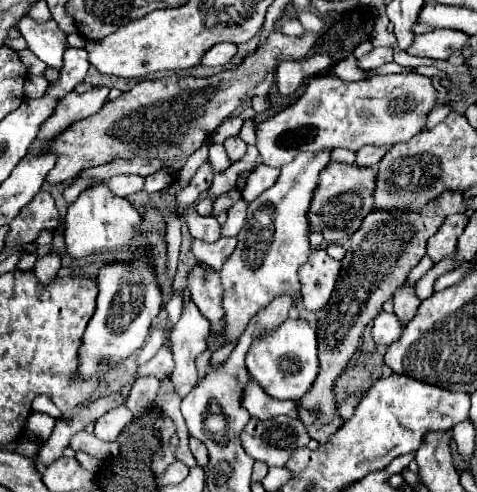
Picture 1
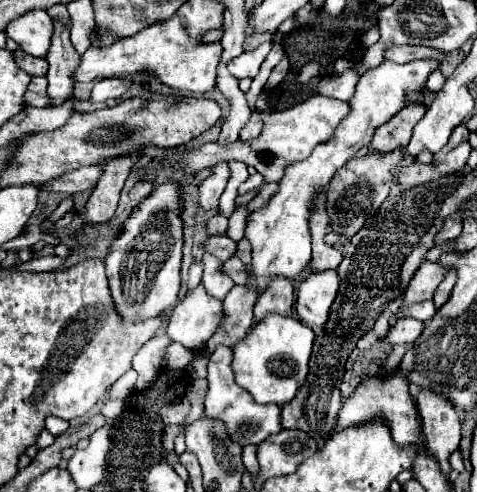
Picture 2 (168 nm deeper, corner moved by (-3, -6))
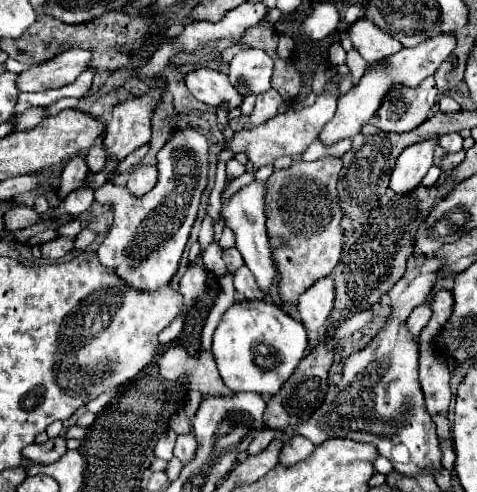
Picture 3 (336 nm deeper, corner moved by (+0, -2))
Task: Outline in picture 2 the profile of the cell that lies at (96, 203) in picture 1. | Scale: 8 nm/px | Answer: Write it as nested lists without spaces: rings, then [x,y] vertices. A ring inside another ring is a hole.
[[[121,156],[121,160],[105,162],[105,174],[99,178],[99,184],[91,192],[81,218],[91,224],[105,224],[115,216],[121,188],[131,172],[131,164],[137,162],[139,156]]]

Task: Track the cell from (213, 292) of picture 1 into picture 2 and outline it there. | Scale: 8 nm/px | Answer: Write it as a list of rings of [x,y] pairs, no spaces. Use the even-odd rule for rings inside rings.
[[[219,344],[211,352],[207,380],[209,380],[209,392],[207,392],[207,398],[205,398],[205,416],[221,418],[225,422],[225,428],[227,428],[229,436],[235,442],[239,442],[243,446],[259,444],[269,434],[283,430],[283,426],[281,426],[281,408],[277,404],[265,404],[265,406],[257,404],[253,400],[253,396],[235,382],[233,368],[231,368],[231,348],[229,346]]]

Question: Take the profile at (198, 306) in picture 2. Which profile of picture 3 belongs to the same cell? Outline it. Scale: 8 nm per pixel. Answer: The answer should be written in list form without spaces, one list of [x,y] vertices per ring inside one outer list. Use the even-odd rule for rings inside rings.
[[[192,264],[184,272],[184,276],[180,280],[180,292],[184,294],[184,300],[186,300],[184,312],[194,304],[194,300],[198,296],[202,296],[206,292],[206,274],[208,274],[208,270],[204,268],[204,264]]]

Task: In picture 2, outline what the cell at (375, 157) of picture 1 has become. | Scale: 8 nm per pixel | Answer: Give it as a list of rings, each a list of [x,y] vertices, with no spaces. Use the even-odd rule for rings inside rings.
[[[419,104],[415,108],[403,108],[399,110],[389,122],[385,122],[381,128],[377,128],[369,148],[377,154],[389,154],[393,150],[405,148],[411,140],[413,126],[417,124],[419,118],[423,118],[425,106]]]

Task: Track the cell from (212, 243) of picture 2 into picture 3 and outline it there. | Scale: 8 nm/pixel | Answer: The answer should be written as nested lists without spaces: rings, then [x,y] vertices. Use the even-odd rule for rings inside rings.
[[[236,248],[224,250],[224,262],[226,262],[226,266],[228,266],[228,272],[230,272],[230,274],[234,274],[234,272],[236,272],[236,268],[244,266],[244,260],[242,260],[240,252],[236,252]]]

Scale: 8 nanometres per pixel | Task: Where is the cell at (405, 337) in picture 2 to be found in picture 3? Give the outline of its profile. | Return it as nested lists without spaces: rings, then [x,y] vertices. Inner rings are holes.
[[[428,304],[416,308],[416,310],[410,314],[410,318],[408,318],[408,330],[412,332],[412,336],[418,336],[418,334],[422,332],[422,328],[428,324],[430,316],[432,316],[432,308],[430,308]]]

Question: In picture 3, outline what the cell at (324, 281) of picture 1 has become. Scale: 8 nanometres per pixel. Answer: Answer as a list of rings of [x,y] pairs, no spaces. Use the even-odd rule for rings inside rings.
[[[330,276],[318,280],[308,292],[300,296],[298,318],[310,332],[320,332],[334,308],[334,282]]]

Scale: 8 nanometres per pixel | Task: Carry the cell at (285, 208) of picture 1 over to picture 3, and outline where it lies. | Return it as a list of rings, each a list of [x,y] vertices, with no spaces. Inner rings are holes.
[[[448,32],[448,34],[438,34],[434,38],[428,38],[414,48],[402,48],[392,58],[370,64],[366,68],[366,74],[362,76],[360,84],[354,86],[346,96],[338,98],[336,116],[322,128],[320,140],[324,144],[334,144],[340,138],[356,136],[356,132],[360,132],[362,124],[368,122],[376,114],[376,108],[380,108],[380,100],[384,100],[384,94],[390,90],[390,86],[394,86],[394,84],[402,84],[402,86],[420,84],[424,78],[428,78],[436,72],[436,68],[452,54],[454,48],[456,48],[456,34]]]

